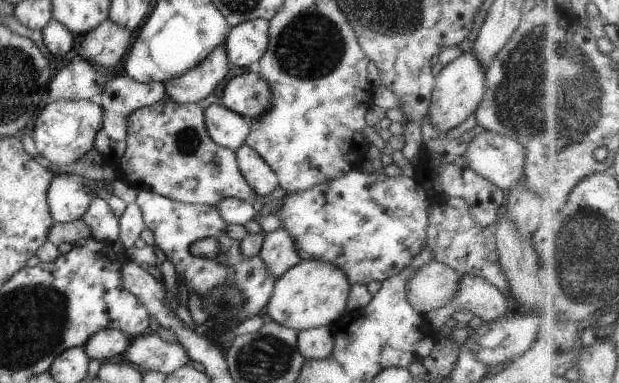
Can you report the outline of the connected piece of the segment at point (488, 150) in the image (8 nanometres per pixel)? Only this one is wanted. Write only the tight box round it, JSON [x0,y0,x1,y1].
[463,130,525,192]

